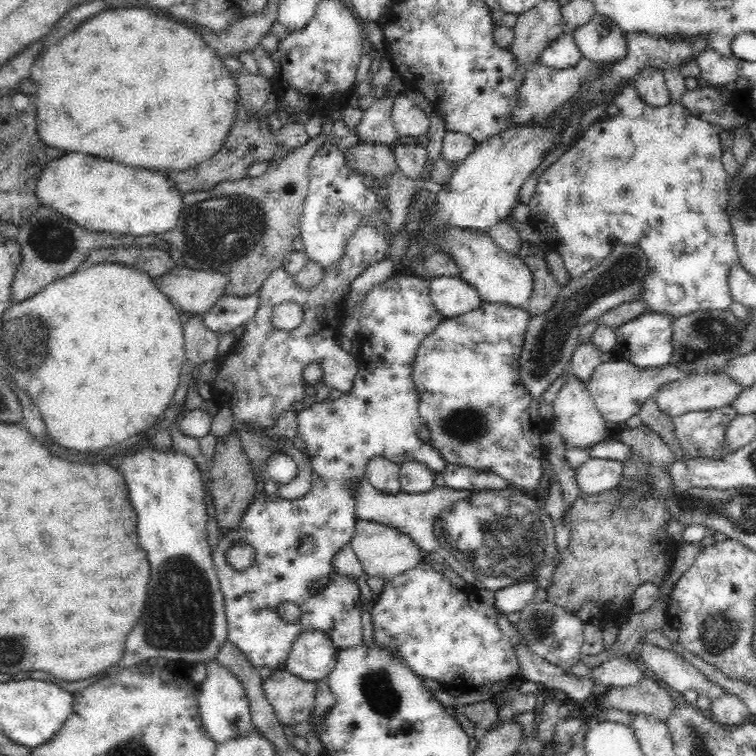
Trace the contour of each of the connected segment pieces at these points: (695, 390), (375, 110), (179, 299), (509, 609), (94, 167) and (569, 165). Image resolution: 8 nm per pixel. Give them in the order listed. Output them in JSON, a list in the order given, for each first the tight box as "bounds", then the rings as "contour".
[{"bounds":[652,373,741,419],"contour":[[[701,373],[662,385],[652,397],[655,407],[672,419],[676,416],[682,416],[685,412],[728,406],[741,390],[741,386],[732,382],[725,374]]]},{"bounds":[354,97,400,145],"contour":[[[383,97],[363,111],[360,122],[354,127],[359,144],[382,143],[392,145],[400,138],[391,119],[392,97]]]},{"bounds":[154,264,225,317],"contour":[[[181,264],[154,280],[184,317],[206,312],[223,294],[225,276],[217,272],[192,270]]]},{"bounds":[493,581,536,618],"contour":[[[536,581],[514,584],[495,592],[493,606],[504,616],[515,618],[531,602],[536,590]]]},{"bounds":[35,152,182,237],"contour":[[[76,152],[52,160],[40,171],[35,195],[39,206],[53,210],[62,219],[88,232],[135,237],[159,235],[176,228],[182,196],[160,172],[126,168]]]},{"bounds":[528,84,739,317],"contour":[[[625,84],[625,88],[614,98],[614,103],[619,108],[618,115],[603,117],[596,120],[583,134],[573,147],[569,148],[557,161],[552,163],[548,170],[544,170],[536,185],[534,194],[528,200],[531,210],[529,224],[540,236],[544,236],[550,250],[557,252],[562,259],[565,271],[569,274],[569,280],[580,278],[582,274],[594,270],[600,266],[600,262],[610,254],[611,250],[619,244],[638,247],[647,260],[648,276],[641,284],[641,291],[633,298],[635,302],[643,302],[645,310],[650,313],[665,314],[666,316],[679,317],[690,314],[692,311],[721,311],[731,312],[732,295],[728,276],[732,272],[732,266],[739,262],[735,238],[728,215],[728,202],[730,202],[730,189],[728,189],[729,174],[724,169],[720,157],[720,129],[712,123],[700,120],[700,117],[692,116],[687,108],[680,102],[668,103],[663,107],[652,108],[644,104],[636,95],[633,84]]]}]

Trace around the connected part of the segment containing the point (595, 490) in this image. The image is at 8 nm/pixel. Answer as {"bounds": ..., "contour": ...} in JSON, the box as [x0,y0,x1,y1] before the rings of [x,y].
{"bounds":[574,458,623,497],"contour":[[[589,458],[575,470],[574,480],[582,496],[593,497],[620,484],[623,464],[614,460]]]}

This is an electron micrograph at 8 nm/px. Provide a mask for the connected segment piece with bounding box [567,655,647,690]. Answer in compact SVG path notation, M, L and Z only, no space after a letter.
M627 655L615 657L591 673L586 670L586 667L581 662L567 670L576 677L594 677L598 687L603 690L613 687L621 689L636 686L640 681L644 680L647 674L643 666L633 663Z

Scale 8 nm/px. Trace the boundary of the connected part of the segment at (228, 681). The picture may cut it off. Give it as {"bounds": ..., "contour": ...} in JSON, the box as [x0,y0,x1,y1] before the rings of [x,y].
{"bounds":[199,661,254,744],"contour":[[[216,661],[206,663],[207,677],[199,684],[199,715],[202,728],[208,738],[216,744],[224,744],[228,740],[246,738],[252,734],[254,725],[251,719],[251,710],[248,698],[238,678],[224,670]]]}

